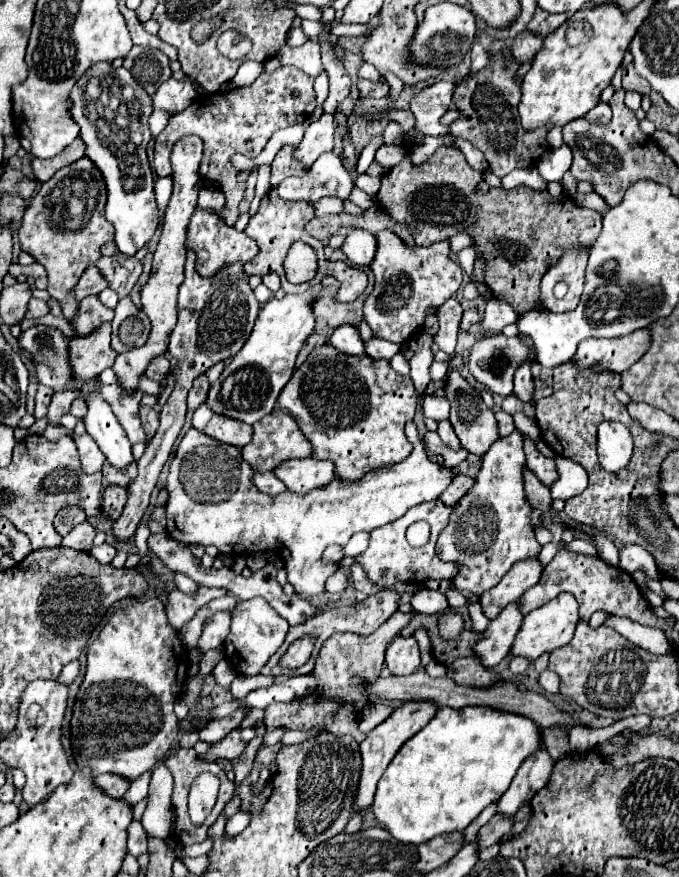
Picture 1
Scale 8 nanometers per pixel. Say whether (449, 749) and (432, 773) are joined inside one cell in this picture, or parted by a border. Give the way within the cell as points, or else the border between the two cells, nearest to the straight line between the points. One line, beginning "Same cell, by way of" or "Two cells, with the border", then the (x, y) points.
Same cell, by way of (441, 761)

